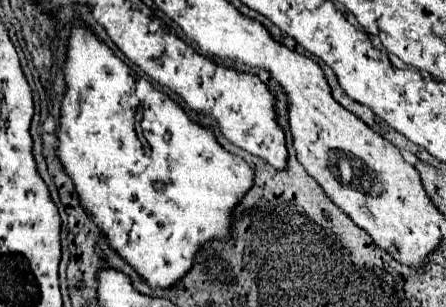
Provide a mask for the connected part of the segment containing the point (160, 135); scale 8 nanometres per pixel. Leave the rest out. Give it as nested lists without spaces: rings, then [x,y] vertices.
[[[78,20],[70,30],[70,40],[68,40],[68,48],[66,48],[66,62],[64,62],[62,72],[64,72],[64,80],[66,80],[66,92],[64,92],[64,98],[62,98],[60,124],[58,124],[58,130],[56,130],[56,136],[58,136],[56,158],[60,160],[64,172],[72,178],[76,196],[80,198],[80,204],[84,206],[84,212],[96,222],[96,226],[104,234],[108,246],[116,254],[120,254],[138,272],[138,276],[142,280],[146,280],[146,284],[150,288],[168,290],[180,278],[184,278],[184,274],[188,274],[188,270],[192,268],[194,256],[200,248],[204,248],[204,242],[210,242],[212,238],[224,238],[224,234],[228,234],[228,222],[232,222],[234,204],[240,202],[240,198],[244,198],[244,194],[252,188],[252,166],[248,166],[240,156],[226,152],[216,142],[216,136],[214,136],[212,130],[202,128],[200,124],[192,122],[186,116],[186,112],[174,100],[170,100],[164,92],[152,88],[152,84],[148,80],[132,76],[134,72],[90,28],[86,28]]]

